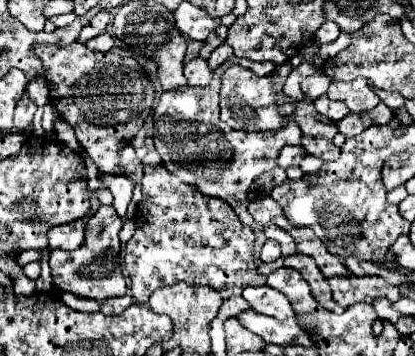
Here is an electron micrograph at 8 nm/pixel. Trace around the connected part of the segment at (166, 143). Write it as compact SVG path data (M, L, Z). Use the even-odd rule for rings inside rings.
M232 55L224 65L220 65L214 71L214 79L210 81L208 87L178 87L172 91L164 91L154 107L154 143L156 143L156 151L160 153L160 157L164 159L164 163L178 163L178 159L224 159L216 153L210 151L210 145L216 143L216 139L220 137L220 133L233 131L220 121L220 107L218 107L218 91L221 87L221 77L232 65L242 65L246 69L252 69L256 75L266 75L270 71L274 71L274 63L266 61L250 61L244 57L236 57Z

